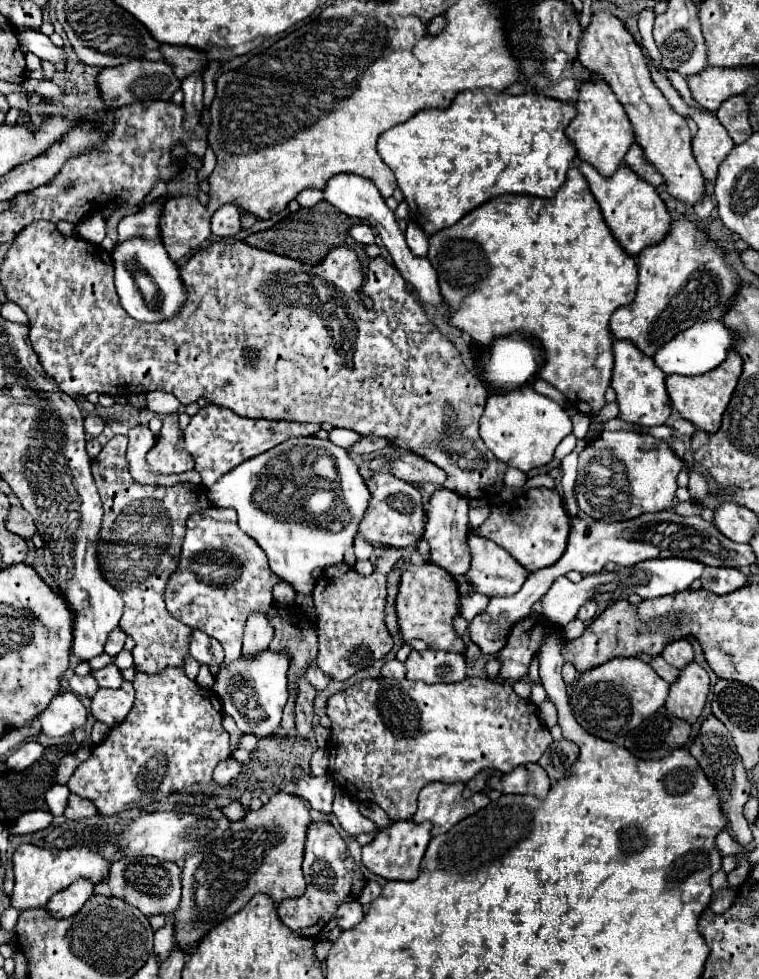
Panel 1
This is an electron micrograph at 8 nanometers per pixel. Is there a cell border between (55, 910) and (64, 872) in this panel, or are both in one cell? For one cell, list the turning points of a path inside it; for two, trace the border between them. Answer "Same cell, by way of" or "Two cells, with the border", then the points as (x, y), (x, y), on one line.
Two cells, with the border (45, 908), (46, 904), (53, 898), (53, 895), (62, 891), (65, 887), (69, 887), (71, 883), (78, 881), (80, 878), (89, 877)

